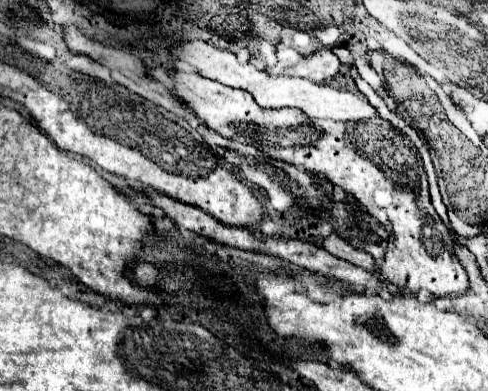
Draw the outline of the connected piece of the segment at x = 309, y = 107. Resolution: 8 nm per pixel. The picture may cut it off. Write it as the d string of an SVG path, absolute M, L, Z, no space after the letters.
M190 41L190 43L182 43L180 47L172 47L172 53L176 55L176 59L186 61L188 65L196 67L200 71L202 77L220 81L222 85L228 87L238 87L244 91L250 91L256 99L258 105L268 107L268 109L280 109L280 107L298 107L302 109L306 115L312 117L328 117L334 121L364 121L376 115L376 109L360 95L350 93L350 91L340 91L334 89L330 85L324 83L316 83L310 79L302 79L302 77L284 77L284 75L268 75L266 71L260 71L248 63L240 63L238 57L230 51L222 51L216 49L204 41Z

